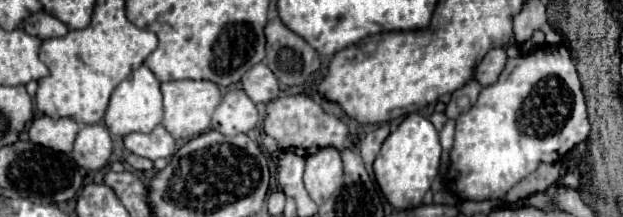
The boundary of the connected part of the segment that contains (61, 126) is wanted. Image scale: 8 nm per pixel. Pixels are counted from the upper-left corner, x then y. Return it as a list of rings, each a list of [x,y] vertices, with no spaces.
[[[41,115],[31,123],[29,139],[33,143],[45,145],[53,151],[71,153],[77,131],[79,131],[79,125],[73,119],[67,119],[67,117],[51,119],[47,115]]]

